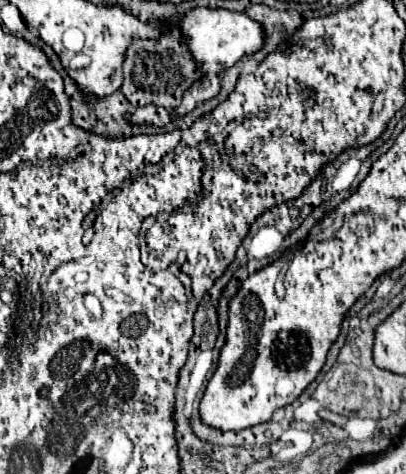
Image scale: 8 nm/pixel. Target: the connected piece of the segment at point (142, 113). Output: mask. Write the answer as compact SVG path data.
M145 105L145 107L139 107L139 109L135 109L135 111L129 113L129 121L131 123L137 123L137 125L151 123L151 125L163 127L171 119L173 119L171 113L167 113L163 107L155 107L155 105Z

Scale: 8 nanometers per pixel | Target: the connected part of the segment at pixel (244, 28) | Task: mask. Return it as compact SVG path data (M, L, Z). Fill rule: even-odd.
M193 7L189 9L181 21L179 21L179 31L183 35L183 41L187 43L187 49L191 51L191 57L195 59L203 79L199 79L199 83L191 85L191 91L187 91L187 95L183 95L179 107L177 107L177 115L185 115L189 111L193 111L193 107L201 101L207 101L211 97L215 97L219 93L219 75L233 67L243 55L255 53L257 49L261 49L265 33L263 27L259 23L255 23L251 17L247 17L241 11L227 11L227 9L209 9L209 7Z

